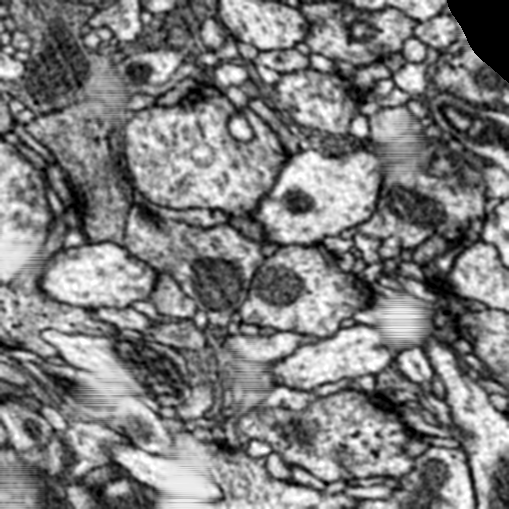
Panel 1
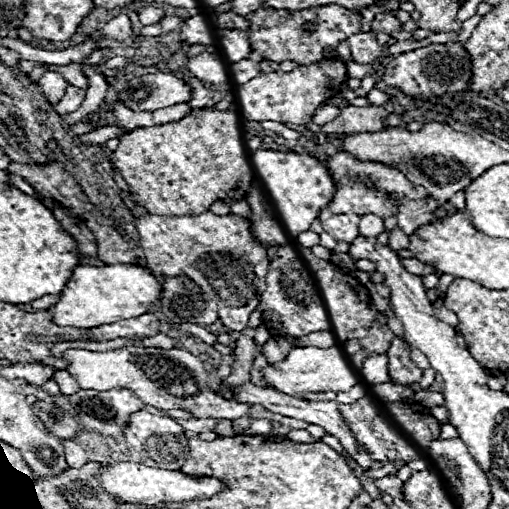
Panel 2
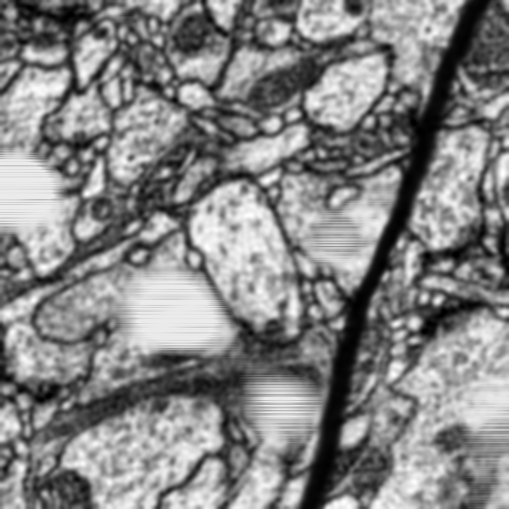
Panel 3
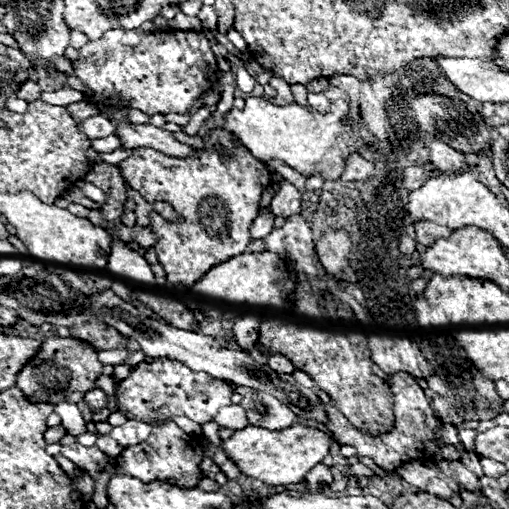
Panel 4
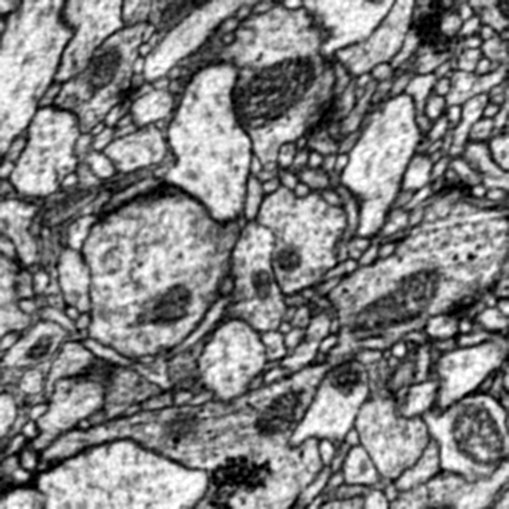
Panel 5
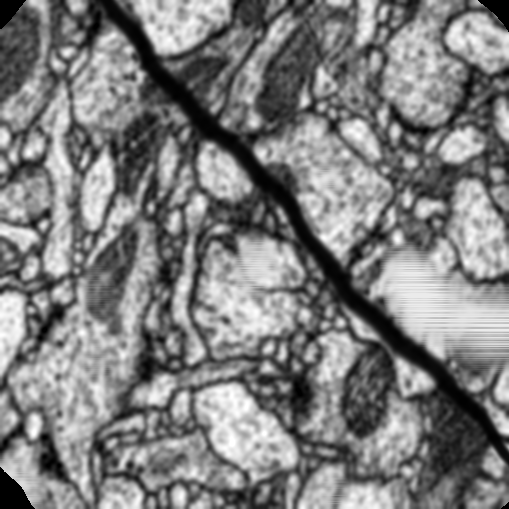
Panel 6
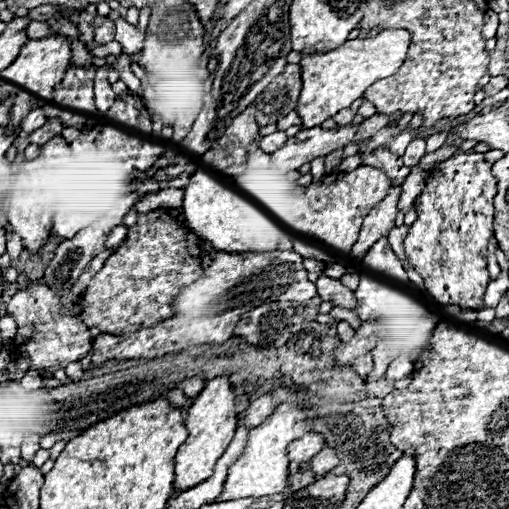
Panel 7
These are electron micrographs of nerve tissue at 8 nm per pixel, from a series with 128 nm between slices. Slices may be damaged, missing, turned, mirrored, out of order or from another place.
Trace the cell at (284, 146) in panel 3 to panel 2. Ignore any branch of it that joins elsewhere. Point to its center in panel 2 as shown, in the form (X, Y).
(508, 440)

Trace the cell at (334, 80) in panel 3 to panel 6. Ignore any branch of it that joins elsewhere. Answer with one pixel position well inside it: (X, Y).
(314, 508)

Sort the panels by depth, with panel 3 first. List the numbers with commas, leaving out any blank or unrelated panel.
3, 4, 7, 2, 1, 5, 6

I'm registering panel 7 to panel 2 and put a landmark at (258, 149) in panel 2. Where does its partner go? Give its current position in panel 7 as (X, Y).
(176, 181)

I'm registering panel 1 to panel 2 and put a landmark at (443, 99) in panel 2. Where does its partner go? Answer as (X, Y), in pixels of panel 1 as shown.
(476, 116)

